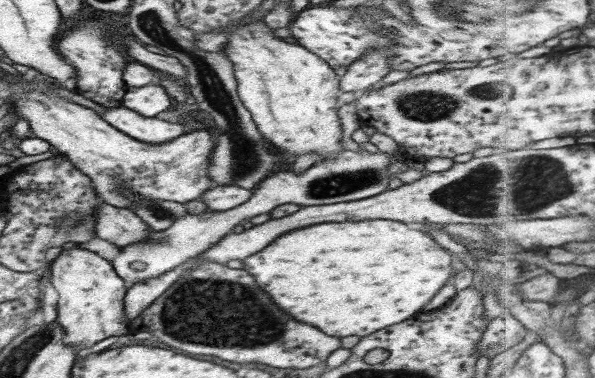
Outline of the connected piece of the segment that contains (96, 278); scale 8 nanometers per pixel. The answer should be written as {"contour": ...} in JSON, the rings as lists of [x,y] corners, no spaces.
{"contour":[[[71,245],[64,247],[49,264],[51,287],[57,292],[56,321],[65,331],[64,343],[77,350],[107,338],[125,334],[131,322],[123,320],[123,297],[127,285],[119,278],[112,263],[95,252]]]}

